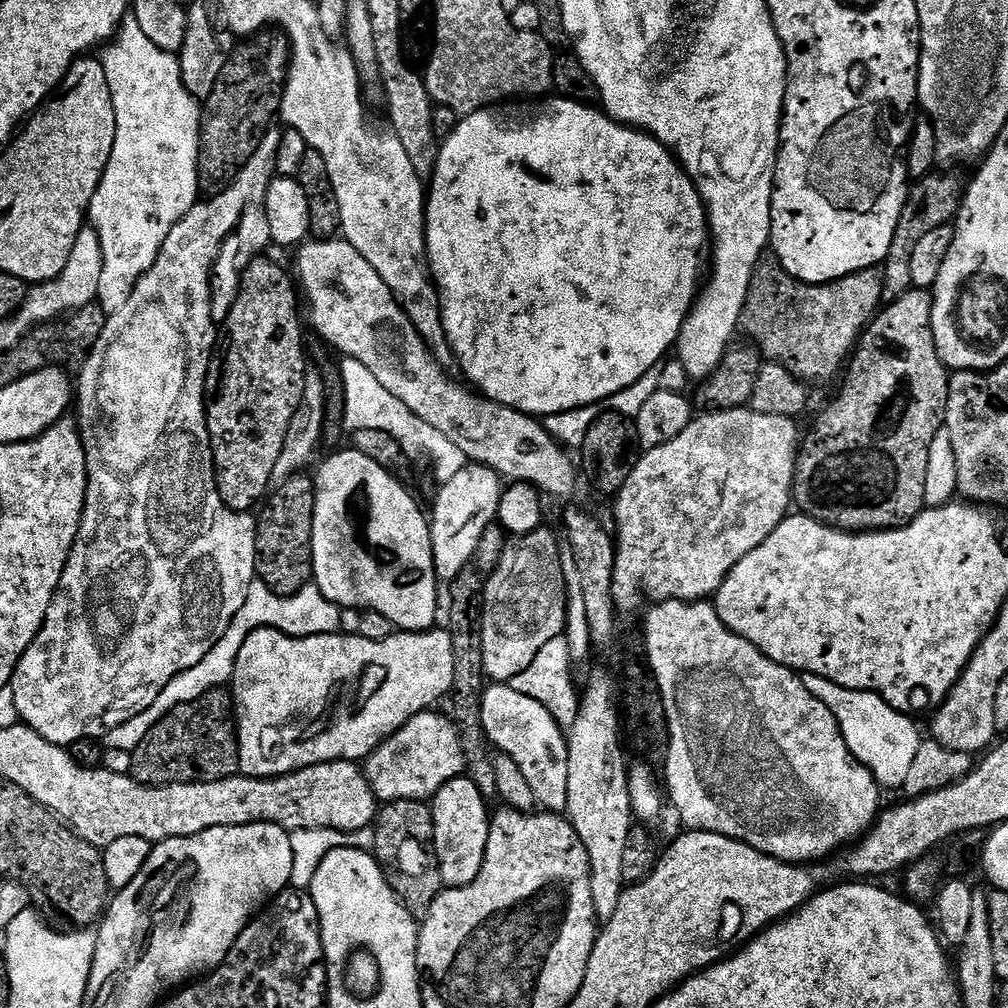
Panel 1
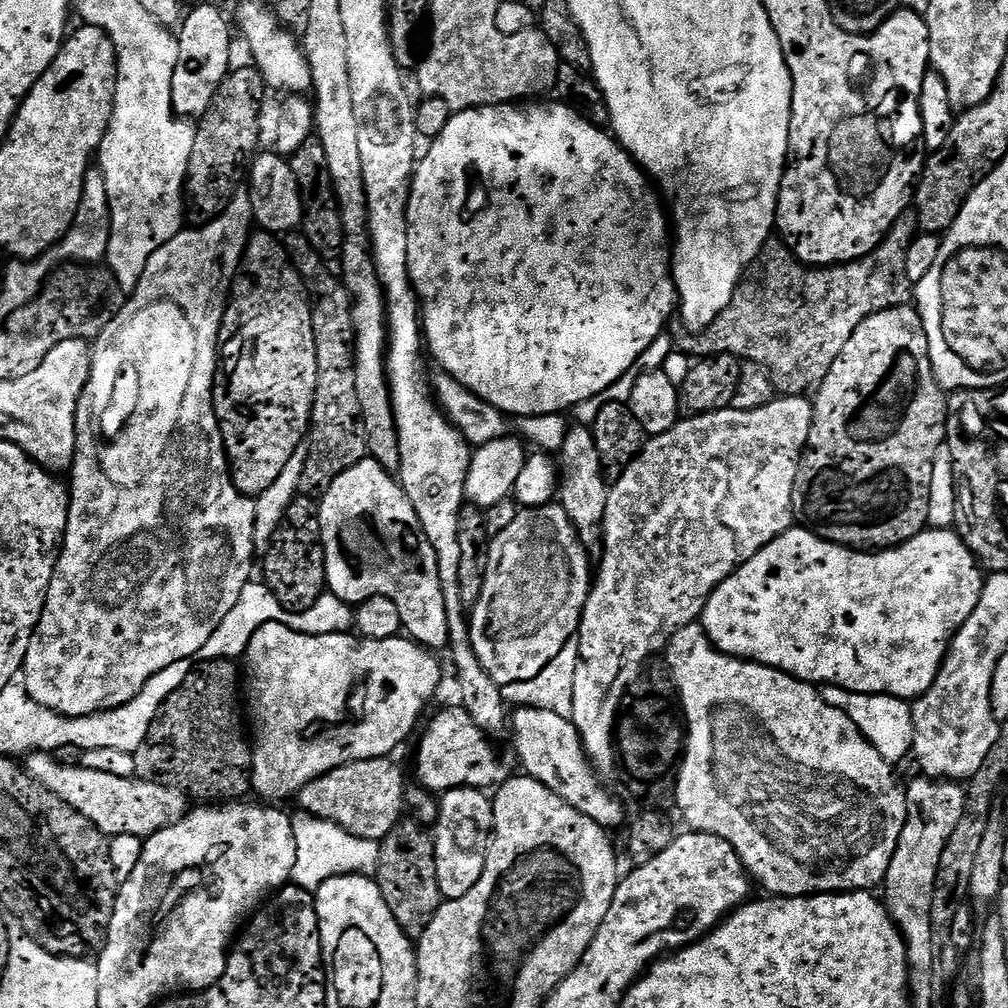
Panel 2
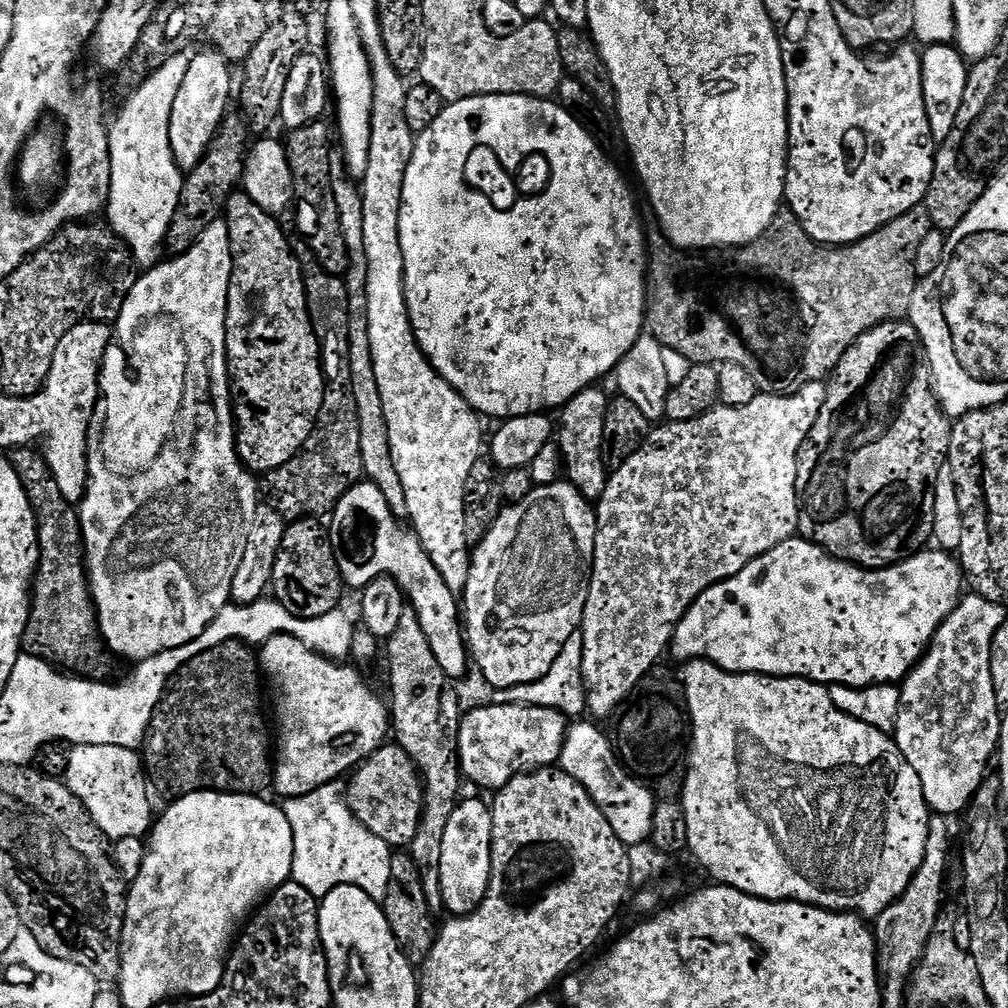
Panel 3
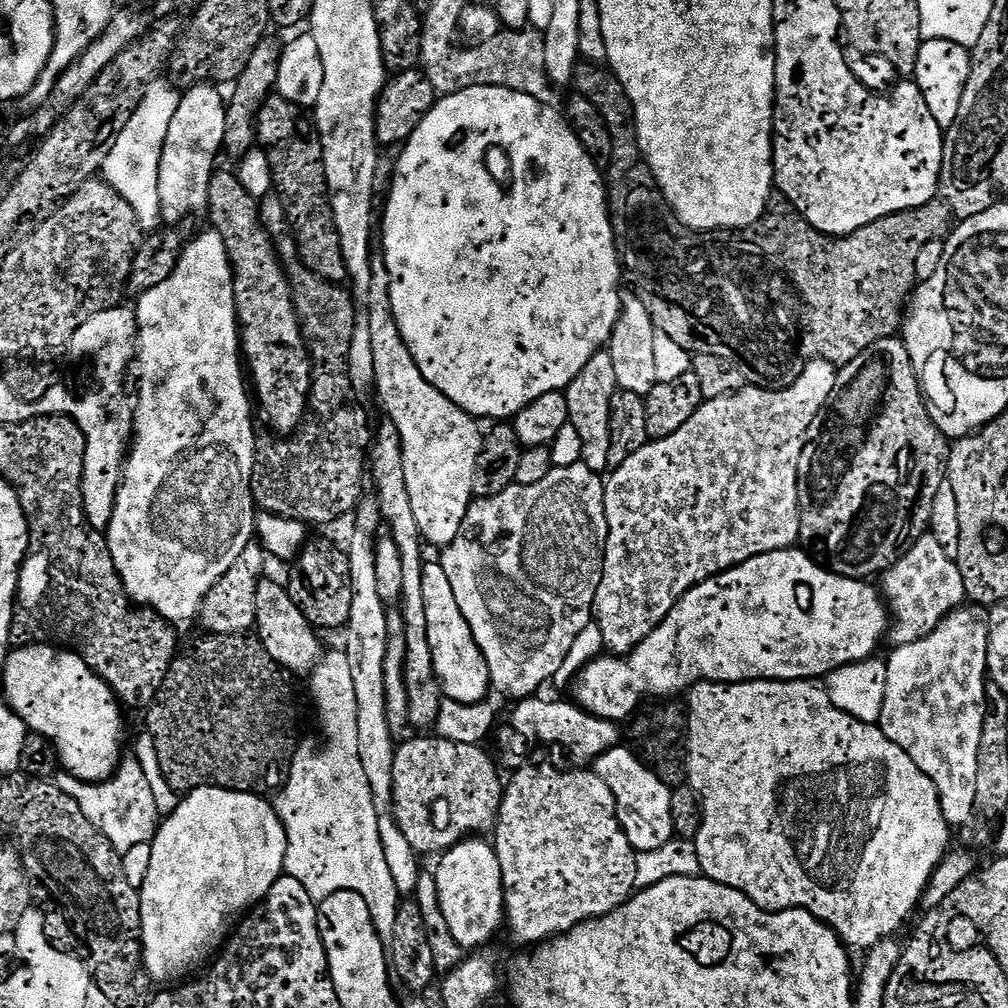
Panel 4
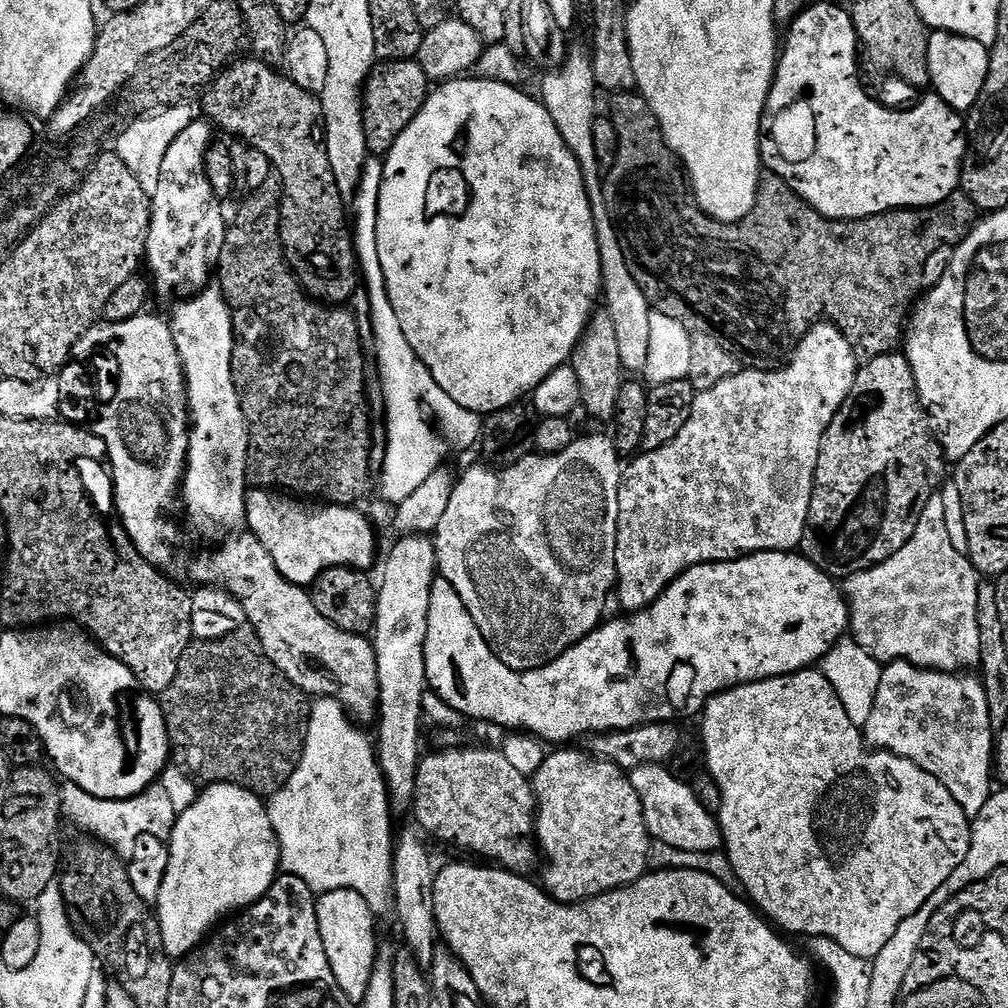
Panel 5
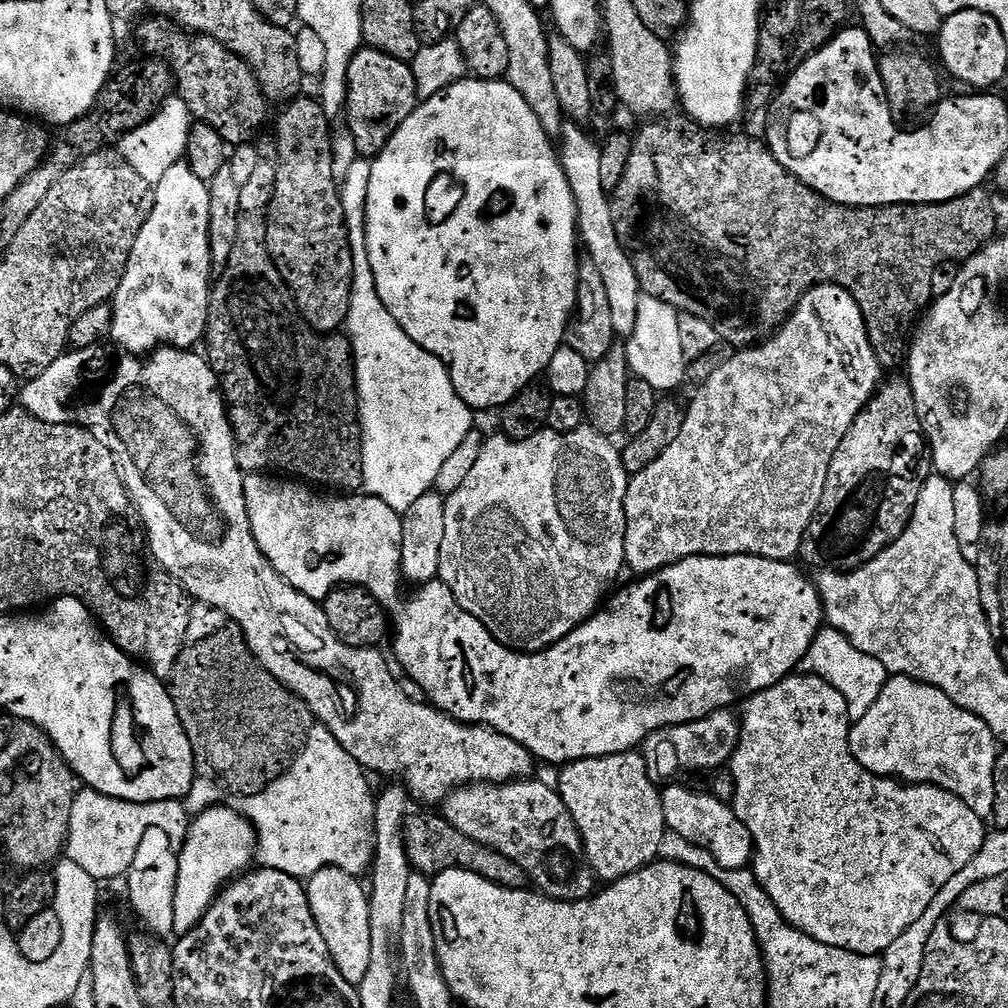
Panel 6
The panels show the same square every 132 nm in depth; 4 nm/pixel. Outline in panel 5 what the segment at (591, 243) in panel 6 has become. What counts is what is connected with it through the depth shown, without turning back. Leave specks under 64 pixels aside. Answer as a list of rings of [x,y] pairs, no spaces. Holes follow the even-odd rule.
[[[573,43],[568,49],[568,57],[559,68],[549,71],[544,85],[538,91],[539,99],[546,106],[550,118],[554,118],[554,126],[558,126],[558,134],[562,134],[562,142],[578,158],[578,166],[582,170],[582,178],[586,186],[586,194],[590,198],[590,206],[594,214],[594,230],[598,234],[598,254],[602,258],[602,304],[614,322],[618,338],[618,350],[622,357],[625,373],[643,373],[649,357],[650,343],[650,305],[646,294],[642,294],[642,286],[634,282],[634,274],[630,274],[630,266],[626,266],[626,254],[622,254],[622,242],[618,242],[618,230],[614,230],[614,222],[606,210],[606,198],[598,154],[594,154],[594,122],[598,119],[596,112],[596,92],[598,85],[594,78],[594,66],[589,49]]]

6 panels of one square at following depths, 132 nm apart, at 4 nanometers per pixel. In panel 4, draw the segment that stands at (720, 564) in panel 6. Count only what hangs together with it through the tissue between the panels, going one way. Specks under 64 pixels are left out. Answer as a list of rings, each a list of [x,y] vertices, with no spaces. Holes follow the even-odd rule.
[[[795,547],[784,548],[780,552],[767,552],[766,554],[762,554],[761,556],[755,556],[754,558],[750,558],[746,562],[742,562],[738,566],[734,566],[730,570],[726,570],[725,572],[719,572],[717,576],[712,576],[706,582],[702,582],[701,584],[695,584],[691,590],[689,590],[685,596],[683,596],[680,601],[674,606],[674,610],[670,610],[670,614],[666,614],[666,618],[662,623],[660,623],[655,630],[653,630],[649,636],[644,639],[644,641],[639,644],[633,652],[627,654],[604,654],[604,657],[601,660],[592,660],[588,665],[585,666],[584,669],[580,672],[580,681],[576,684],[576,696],[575,699],[578,701],[581,708],[586,712],[592,712],[598,718],[606,718],[607,720],[615,720],[617,722],[624,722],[629,719],[647,701],[649,698],[676,698],[676,696],[681,692],[681,694],[687,693],[693,686],[701,682],[715,682],[717,684],[745,684],[748,680],[810,680],[813,682],[819,681],[821,678],[826,678],[831,674],[834,670],[838,670],[842,666],[846,666],[847,664],[854,664],[858,660],[871,660],[873,657],[877,655],[876,647],[880,644],[880,639],[885,639],[886,633],[890,628],[890,612],[886,607],[886,601],[882,595],[881,589],[879,587],[876,588],[875,583],[869,582],[864,578],[857,578],[854,576],[840,576],[837,572],[833,572],[829,570],[823,563],[817,562],[807,551],[804,552],[796,552],[797,549]],[[425,563],[424,601],[426,602],[428,641],[432,646],[434,668],[437,678],[440,679],[441,693],[447,699],[456,700],[458,703],[480,702],[488,696],[492,688],[488,662],[470,630],[470,622],[466,622],[462,614],[462,606],[458,606],[458,598],[454,598],[454,586],[450,586],[450,578],[446,578],[443,563]]]

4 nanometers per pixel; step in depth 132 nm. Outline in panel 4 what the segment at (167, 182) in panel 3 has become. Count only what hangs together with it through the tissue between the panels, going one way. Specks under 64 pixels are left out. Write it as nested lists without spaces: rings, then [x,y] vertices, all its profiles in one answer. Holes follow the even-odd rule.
[[[157,82],[146,90],[138,110],[126,122],[126,130],[118,134],[110,158],[106,158],[102,169],[103,179],[119,193],[134,210],[141,229],[156,230],[162,224],[160,195],[158,194],[158,170],[162,162],[162,146],[166,142],[166,130],[170,130],[170,121],[180,105],[181,89],[171,88],[165,82]]]

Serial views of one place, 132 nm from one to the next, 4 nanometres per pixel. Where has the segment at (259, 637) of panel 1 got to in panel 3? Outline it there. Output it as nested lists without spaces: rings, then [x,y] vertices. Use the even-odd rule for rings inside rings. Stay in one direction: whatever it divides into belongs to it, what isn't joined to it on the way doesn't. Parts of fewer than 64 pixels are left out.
[[[294,634],[279,635],[266,641],[258,652],[258,659],[262,665],[263,675],[266,677],[266,684],[273,688],[272,696],[276,699],[276,724],[274,720],[274,732],[280,737],[274,740],[274,792],[280,798],[291,798],[293,796],[305,796],[314,790],[318,790],[324,784],[331,784],[339,781],[340,775],[351,773],[353,769],[364,763],[373,752],[380,749],[380,745],[385,743],[390,736],[390,708],[384,700],[364,681],[364,676],[356,668],[347,668],[347,663],[329,660],[327,656],[322,656],[318,652],[302,643]]]

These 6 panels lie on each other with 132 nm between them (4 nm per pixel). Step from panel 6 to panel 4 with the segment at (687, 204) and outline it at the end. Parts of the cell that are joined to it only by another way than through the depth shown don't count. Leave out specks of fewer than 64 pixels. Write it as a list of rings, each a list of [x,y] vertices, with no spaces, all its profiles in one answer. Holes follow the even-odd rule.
[[[584,62],[584,63],[581,63],[581,64],[580,64],[580,65],[579,65],[579,67],[577,67],[577,69],[576,69],[576,75],[575,75],[575,77],[574,77],[574,88],[576,88],[576,89],[575,89],[575,91],[576,91],[576,92],[577,92],[577,93],[579,93],[579,95],[581,95],[581,96],[585,96],[585,98],[586,98],[586,99],[588,99],[588,100],[589,100],[589,101],[590,101],[590,102],[594,102],[594,106],[598,106],[598,110],[599,110],[599,111],[600,111],[600,113],[601,113],[601,114],[602,114],[602,115],[603,115],[603,116],[604,116],[604,117],[605,117],[605,118],[606,118],[606,122],[607,122],[607,123],[608,123],[608,125],[609,125],[609,126],[610,126],[610,134],[611,134],[611,135],[612,135],[612,158],[611,158],[611,160],[609,160],[609,161],[607,161],[607,164],[606,164],[606,187],[607,187],[607,189],[608,189],[608,206],[609,206],[609,209],[610,209],[610,211],[611,211],[611,214],[612,214],[612,227],[613,227],[613,228],[615,228],[615,230],[616,230],[616,242],[617,242],[617,245],[620,245],[620,246],[622,246],[622,264],[623,264],[623,267],[624,267],[624,268],[625,268],[625,269],[626,269],[626,272],[627,272],[627,275],[628,275],[628,272],[629,272],[629,274],[630,274],[630,275],[632,275],[632,280],[633,280],[633,282],[634,282],[634,283],[636,283],[636,288],[637,288],[637,289],[636,289],[636,288],[635,288],[635,291],[636,291],[636,292],[637,292],[637,293],[638,293],[638,295],[639,295],[639,298],[640,298],[640,301],[642,301],[642,303],[644,303],[644,304],[645,304],[645,305],[646,305],[646,307],[647,307],[647,308],[648,308],[648,309],[649,309],[649,310],[650,310],[650,314],[651,314],[651,315],[652,315],[652,320],[653,320],[653,321],[654,321],[654,323],[655,323],[655,324],[656,324],[656,326],[657,326],[657,329],[659,329],[659,331],[661,331],[661,332],[665,332],[665,333],[666,333],[666,334],[668,334],[668,335],[669,335],[669,336],[670,336],[670,338],[672,338],[672,339],[676,339],[676,340],[677,340],[677,341],[678,341],[678,342],[679,342],[679,343],[680,343],[680,344],[681,344],[681,346],[683,346],[683,347],[684,347],[684,348],[685,348],[685,349],[686,349],[686,351],[688,351],[688,352],[690,352],[690,353],[691,353],[691,354],[692,354],[692,353],[696,353],[696,354],[699,354],[699,353],[702,353],[702,352],[713,352],[713,353],[714,353],[714,354],[722,354],[722,358],[734,358],[734,359],[735,359],[735,360],[737,360],[737,361],[738,361],[738,362],[742,362],[742,363],[743,363],[743,364],[744,364],[744,365],[745,365],[745,366],[747,366],[747,367],[748,367],[748,369],[750,369],[750,370],[751,370],[751,371],[752,371],[752,375],[753,375],[753,377],[755,377],[755,379],[756,379],[756,380],[757,380],[757,381],[760,381],[760,382],[763,382],[763,383],[764,383],[764,384],[765,384],[765,385],[768,385],[768,386],[771,386],[771,387],[772,387],[772,388],[773,388],[773,389],[778,389],[778,388],[788,388],[788,387],[790,387],[790,386],[791,386],[791,384],[792,384],[792,383],[793,383],[793,382],[794,382],[794,381],[796,381],[796,377],[797,377],[797,376],[800,376],[800,375],[802,375],[802,373],[804,373],[804,364],[803,364],[803,363],[800,363],[800,362],[807,362],[807,361],[810,361],[810,360],[829,360],[829,361],[831,361],[831,363],[832,363],[832,364],[834,364],[834,365],[837,365],[837,366],[843,366],[843,365],[846,365],[846,364],[849,364],[849,363],[850,363],[850,362],[851,362],[851,360],[853,360],[853,359],[854,359],[854,358],[858,358],[858,354],[862,354],[862,350],[866,350],[866,349],[867,349],[867,348],[869,348],[869,347],[870,347],[870,346],[874,346],[874,342],[878,342],[878,341],[879,341],[879,340],[881,340],[881,339],[882,339],[882,338],[886,338],[886,337],[887,337],[887,336],[894,336],[894,335],[897,335],[897,333],[899,333],[899,332],[900,332],[900,331],[901,331],[901,328],[902,328],[902,325],[903,325],[903,323],[904,323],[904,321],[905,321],[905,319],[906,319],[906,305],[907,305],[907,304],[908,304],[908,303],[909,303],[909,300],[910,300],[910,297],[911,297],[911,296],[912,296],[912,295],[913,295],[913,292],[914,292],[914,289],[915,289],[915,288],[916,288],[916,287],[917,287],[917,284],[918,284],[918,281],[917,281],[917,279],[916,279],[916,267],[917,267],[917,266],[918,266],[918,254],[919,254],[919,253],[920,253],[920,251],[921,251],[921,250],[923,250],[923,248],[924,248],[924,247],[926,247],[926,242],[934,242],[934,241],[935,241],[935,240],[944,240],[944,239],[945,239],[945,237],[947,237],[947,236],[948,236],[948,235],[949,235],[949,233],[951,233],[951,231],[952,231],[952,229],[953,229],[953,227],[954,227],[954,217],[953,217],[953,214],[952,214],[952,210],[951,210],[951,208],[950,208],[950,206],[949,206],[949,205],[948,205],[948,204],[947,204],[947,203],[946,203],[946,201],[944,201],[944,199],[942,199],[942,198],[937,198],[937,199],[935,199],[935,200],[931,200],[931,201],[930,201],[930,202],[926,202],[926,203],[925,203],[925,204],[923,204],[923,205],[922,205],[922,206],[918,206],[918,207],[917,207],[917,208],[911,208],[911,209],[910,209],[910,210],[902,210],[902,211],[901,211],[901,212],[895,212],[895,213],[894,213],[894,214],[890,214],[890,215],[889,215],[889,216],[887,216],[887,217],[886,217],[886,218],[878,218],[878,219],[877,219],[877,220],[875,220],[875,221],[874,221],[874,222],[870,222],[870,223],[869,223],[869,224],[867,224],[867,225],[866,225],[866,226],[862,226],[862,227],[861,227],[861,228],[859,228],[859,229],[858,229],[858,230],[854,230],[854,231],[853,231],[853,232],[851,232],[851,234],[849,234],[849,235],[848,235],[848,236],[827,236],[827,235],[826,235],[826,234],[822,234],[822,233],[821,233],[821,232],[819,232],[819,231],[818,231],[818,229],[817,229],[817,228],[815,228],[815,227],[814,227],[814,226],[810,226],[810,222],[809,222],[809,221],[808,221],[808,219],[806,219],[806,218],[805,218],[805,217],[804,217],[804,214],[803,214],[803,212],[801,212],[801,211],[800,211],[800,209],[799,209],[799,207],[797,207],[797,205],[796,205],[796,204],[795,204],[795,203],[792,203],[792,202],[784,202],[784,203],[788,203],[788,204],[776,204],[776,203],[773,203],[773,204],[772,204],[772,205],[771,205],[771,207],[769,207],[769,209],[768,209],[768,211],[767,211],[767,212],[765,212],[765,213],[764,213],[764,217],[763,217],[763,218],[761,218],[761,219],[760,219],[760,220],[759,220],[759,221],[758,221],[758,222],[757,222],[757,223],[756,223],[756,224],[751,224],[751,226],[749,226],[749,228],[737,228],[737,229],[735,229],[735,230],[721,230],[721,231],[719,231],[719,232],[698,232],[698,231],[695,231],[695,230],[690,230],[690,229],[689,229],[689,228],[687,228],[687,226],[685,226],[685,224],[681,224],[681,222],[680,222],[680,220],[679,220],[679,219],[678,219],[678,218],[677,218],[677,216],[675,216],[675,215],[674,215],[674,213],[673,213],[673,210],[672,210],[672,208],[671,208],[671,206],[670,206],[670,205],[668,205],[668,200],[667,200],[667,198],[665,198],[665,196],[664,196],[664,191],[662,191],[662,190],[661,190],[661,188],[660,188],[660,186],[659,186],[659,184],[657,184],[657,182],[656,182],[656,179],[655,179],[655,178],[654,178],[654,174],[653,174],[653,173],[652,173],[652,172],[651,172],[651,170],[650,170],[650,169],[648,169],[648,166],[647,166],[647,164],[645,164],[645,163],[644,163],[644,161],[643,161],[643,159],[642,159],[642,157],[641,157],[641,154],[640,154],[640,145],[639,145],[639,144],[637,144],[637,142],[636,142],[636,111],[634,111],[634,109],[632,109],[632,103],[631,103],[631,102],[630,102],[630,98],[629,98],[629,97],[628,97],[628,95],[627,95],[627,94],[626,94],[626,90],[625,90],[625,89],[624,89],[624,87],[623,87],[623,86],[622,86],[622,82],[621,82],[621,81],[620,81],[620,80],[619,80],[619,78],[617,78],[617,77],[616,77],[616,76],[615,76],[615,74],[614,74],[614,73],[612,73],[612,69],[611,69],[611,68],[609,68],[609,67],[607,67],[607,66],[601,66],[601,65],[600,65],[600,64],[599,64],[599,63],[596,63],[596,62]],[[792,352],[796,352],[796,356],[797,356],[797,358],[798,358],[798,359],[800,359],[800,362],[798,362],[798,364],[792,364]]]

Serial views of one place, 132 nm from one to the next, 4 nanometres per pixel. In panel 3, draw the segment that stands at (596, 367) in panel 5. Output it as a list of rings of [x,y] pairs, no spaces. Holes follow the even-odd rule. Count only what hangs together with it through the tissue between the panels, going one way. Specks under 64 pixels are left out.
[[[593,386],[582,390],[570,402],[565,404],[558,416],[558,443],[560,445],[560,454],[562,457],[562,468],[566,473],[566,479],[569,484],[573,484],[589,502],[599,501],[600,496],[606,490],[608,485],[609,469],[606,467],[606,457],[604,455],[604,419],[610,396],[600,389],[600,386]]]

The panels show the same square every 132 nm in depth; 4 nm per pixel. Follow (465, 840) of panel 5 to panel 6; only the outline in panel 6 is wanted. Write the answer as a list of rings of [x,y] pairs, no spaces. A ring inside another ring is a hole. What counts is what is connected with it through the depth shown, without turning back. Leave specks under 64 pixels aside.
[[[536,778],[510,780],[507,784],[466,784],[449,792],[442,805],[442,815],[454,830],[462,830],[466,838],[474,838],[474,842],[482,842],[482,846],[498,850],[498,854],[506,854],[506,858],[518,862],[543,895],[574,901],[589,899],[597,891],[598,877],[583,857],[584,843],[570,810],[566,810],[566,802],[562,802],[559,791],[550,790]]]

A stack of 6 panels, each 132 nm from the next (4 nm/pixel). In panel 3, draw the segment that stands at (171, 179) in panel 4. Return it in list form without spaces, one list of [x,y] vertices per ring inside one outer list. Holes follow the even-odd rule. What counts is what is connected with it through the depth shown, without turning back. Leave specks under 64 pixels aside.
[[[219,52],[195,53],[190,62],[190,70],[186,70],[186,78],[182,78],[182,86],[178,86],[178,98],[174,98],[174,106],[170,110],[170,150],[176,159],[181,173],[193,172],[208,153],[210,142],[216,137],[216,131],[225,116],[229,115],[228,99],[234,96],[234,80],[229,61]]]

